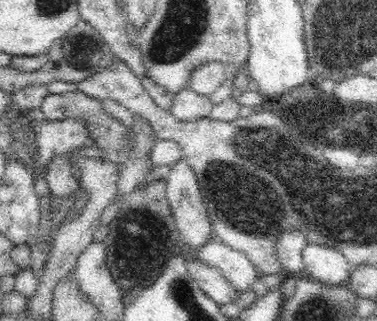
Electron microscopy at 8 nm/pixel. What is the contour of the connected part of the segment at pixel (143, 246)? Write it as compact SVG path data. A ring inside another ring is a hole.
M164 180L154 181L130 195L129 201L123 201L116 218L108 224L109 234L104 240L107 269L121 292L137 285L137 290L149 287L163 273L167 255L180 237L166 198ZM155 229L161 229L161 235Z

